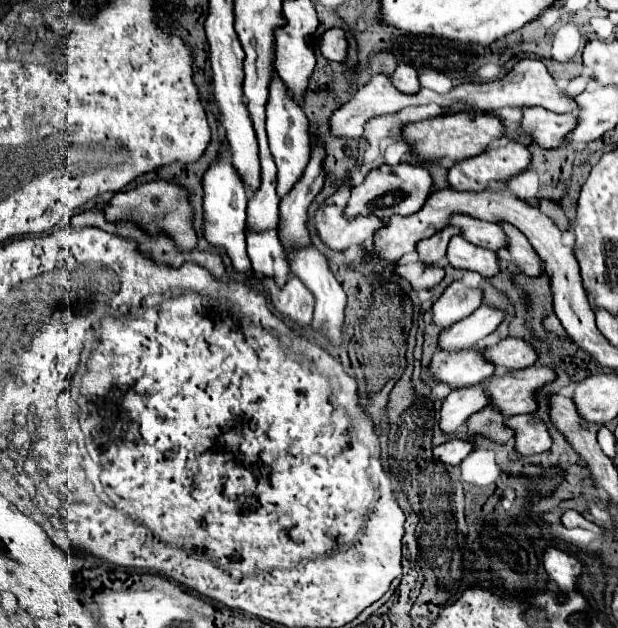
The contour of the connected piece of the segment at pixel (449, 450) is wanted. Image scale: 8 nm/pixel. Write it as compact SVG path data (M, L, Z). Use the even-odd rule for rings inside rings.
M448 440L434 448L434 456L444 464L458 466L472 452L472 448L474 448L472 440Z

